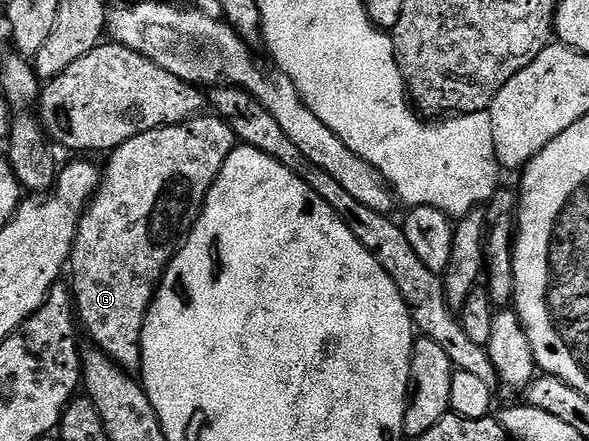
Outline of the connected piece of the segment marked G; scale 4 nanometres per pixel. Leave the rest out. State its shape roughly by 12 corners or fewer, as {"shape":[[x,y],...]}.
{"shape":[[217,115],[105,158],[68,273],[127,371],[236,138]]}

